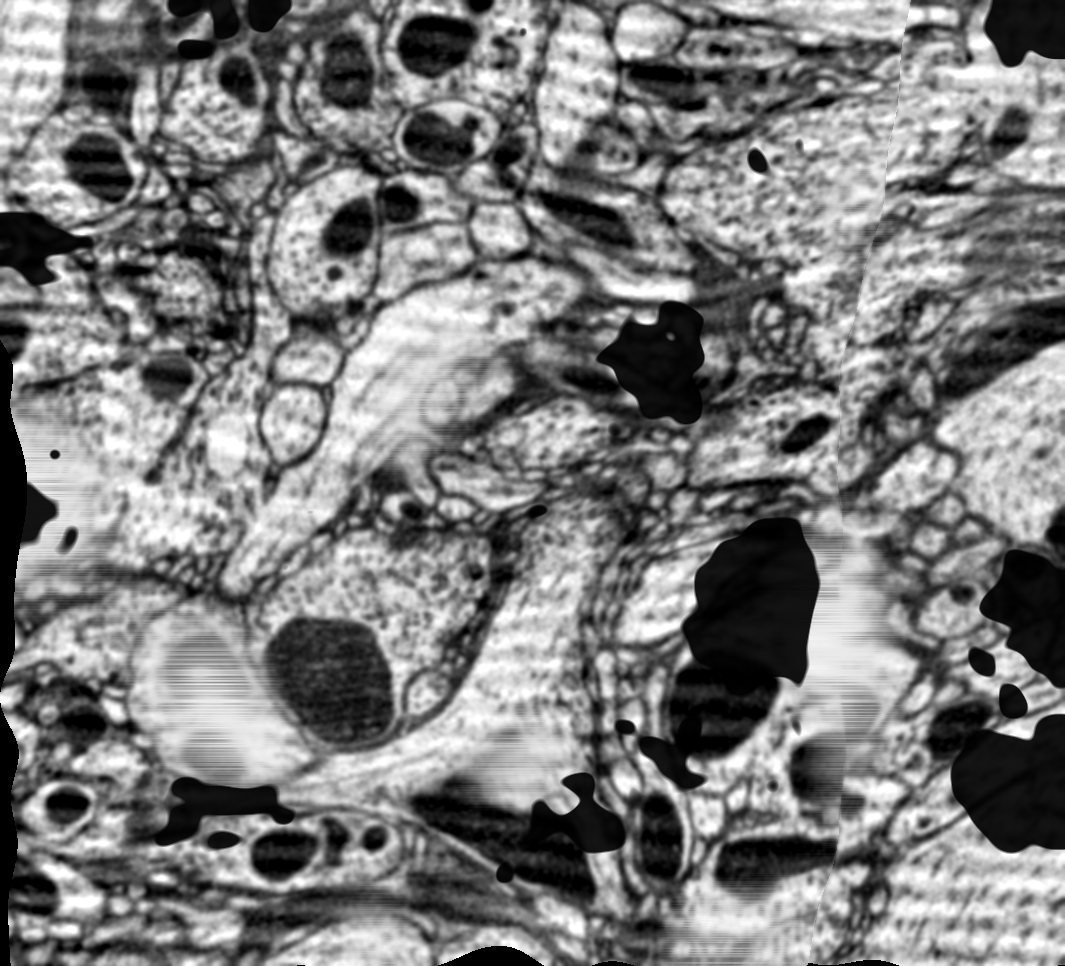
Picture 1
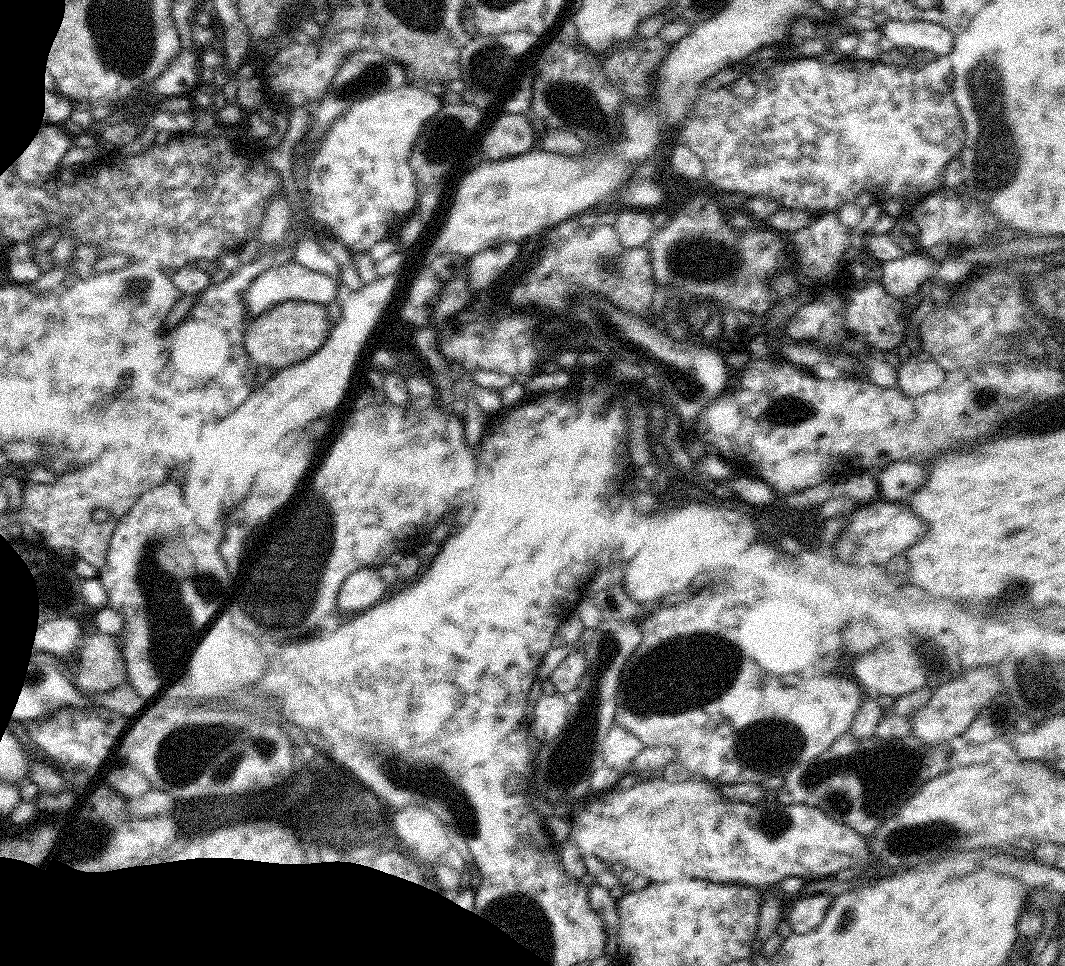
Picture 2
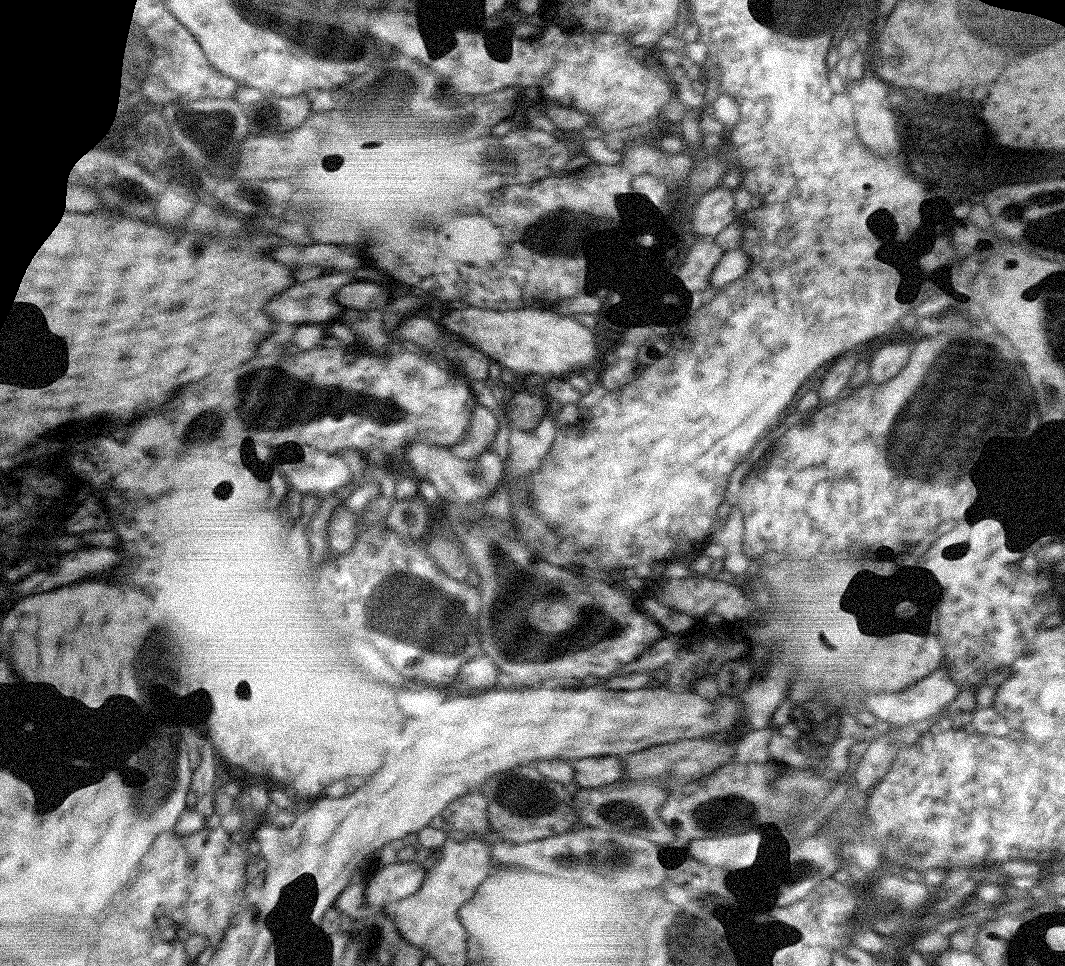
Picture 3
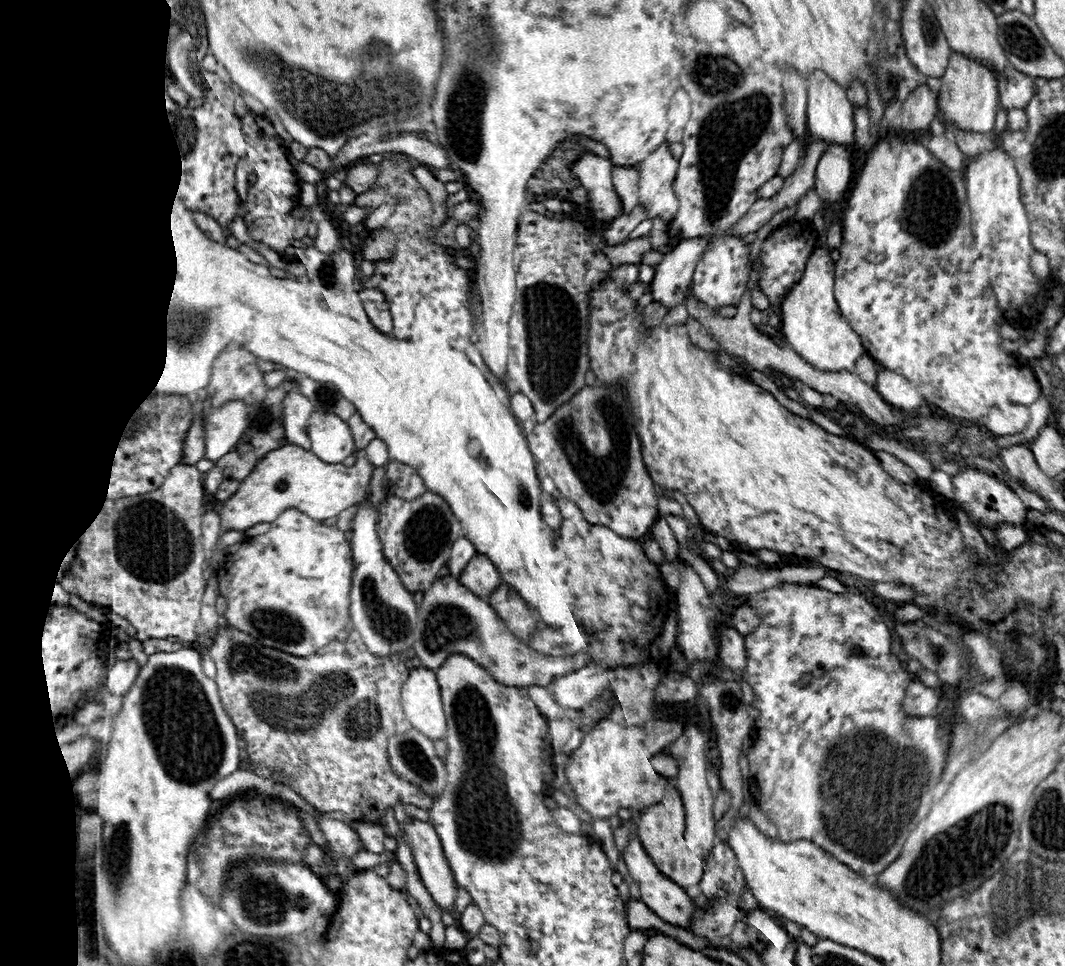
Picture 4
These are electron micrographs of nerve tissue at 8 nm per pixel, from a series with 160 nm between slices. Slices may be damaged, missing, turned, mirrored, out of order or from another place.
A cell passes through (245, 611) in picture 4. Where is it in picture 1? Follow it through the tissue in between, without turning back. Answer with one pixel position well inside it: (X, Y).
(445, 39)

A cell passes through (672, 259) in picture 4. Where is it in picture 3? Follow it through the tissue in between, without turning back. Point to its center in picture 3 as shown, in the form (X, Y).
(459, 481)

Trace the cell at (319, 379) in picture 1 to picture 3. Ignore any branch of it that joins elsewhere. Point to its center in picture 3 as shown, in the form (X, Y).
(901, 708)

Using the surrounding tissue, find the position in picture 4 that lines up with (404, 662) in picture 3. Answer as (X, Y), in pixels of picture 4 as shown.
(510, 345)

